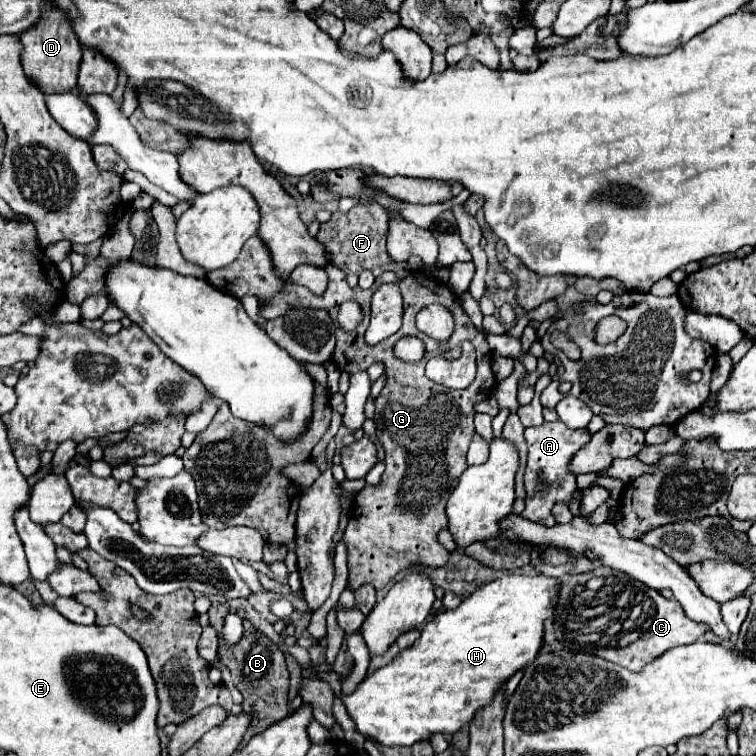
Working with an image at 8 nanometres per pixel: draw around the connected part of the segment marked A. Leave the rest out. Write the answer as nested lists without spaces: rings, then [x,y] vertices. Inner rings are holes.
[[[561,421],[543,423],[539,427],[525,429],[529,457],[525,469],[525,511],[521,513],[521,517],[549,527],[557,523],[551,513],[553,505],[557,503],[569,505],[573,501],[573,493],[577,491],[577,481],[575,481],[577,475],[569,471],[571,457],[575,457],[575,453],[583,449],[587,441],[591,441],[591,435],[593,433],[589,429],[567,429],[567,425],[563,425]]]

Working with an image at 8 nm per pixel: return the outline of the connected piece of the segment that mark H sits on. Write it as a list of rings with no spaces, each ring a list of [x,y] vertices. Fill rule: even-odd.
[[[507,573],[479,587],[471,597],[463,599],[457,609],[435,615],[421,631],[421,637],[401,651],[391,665],[365,677],[351,695],[343,695],[343,703],[355,721],[357,731],[383,745],[407,747],[419,741],[429,741],[433,733],[453,735],[459,731],[479,709],[493,701],[501,685],[535,661],[545,643],[545,621],[555,615],[555,597],[559,597],[559,589],[561,581],[543,573],[535,577]]]

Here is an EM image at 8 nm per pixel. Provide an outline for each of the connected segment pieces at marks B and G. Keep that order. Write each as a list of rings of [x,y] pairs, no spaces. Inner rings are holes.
[[[259,629],[245,631],[239,645],[219,647],[219,661],[231,671],[235,687],[243,695],[243,711],[253,713],[251,729],[247,735],[255,735],[275,721],[289,715],[289,671],[285,663],[285,655],[281,649]]]
[[[327,265],[325,273],[329,275],[329,285],[323,295],[315,295],[307,287],[285,283],[283,291],[275,295],[267,307],[263,309],[263,317],[275,319],[275,317],[285,317],[293,309],[323,309],[327,311],[333,321],[337,315],[337,307],[343,301],[357,301],[363,311],[365,319],[363,323],[353,331],[347,333],[345,337],[337,335],[335,351],[331,361],[339,367],[343,373],[359,373],[367,371],[373,363],[383,363],[385,365],[385,375],[387,383],[379,397],[375,399],[375,425],[377,425],[377,435],[381,445],[385,447],[385,473],[381,477],[381,483],[375,485],[375,489],[369,489],[365,485],[353,505],[353,513],[349,519],[349,525],[345,529],[345,543],[349,549],[349,577],[351,577],[351,587],[357,589],[363,583],[371,583],[375,589],[385,587],[397,573],[415,567],[415,565],[425,565],[425,567],[439,567],[447,563],[447,549],[437,541],[437,535],[441,529],[447,529],[447,515],[445,515],[445,505],[449,495],[453,493],[461,473],[467,469],[467,449],[471,443],[471,437],[475,433],[473,427],[473,405],[487,399],[493,393],[495,387],[495,375],[491,371],[491,359],[493,353],[487,345],[487,337],[483,335],[481,329],[477,329],[467,313],[463,311],[461,303],[457,301],[457,295],[441,283],[441,297],[425,287],[425,281],[429,281],[429,275],[421,271],[411,271],[407,277],[399,279],[397,273],[383,273],[375,279],[373,287],[363,291],[361,287],[351,289],[345,281],[345,277],[335,277],[335,265]],[[383,283],[395,283],[401,289],[403,295],[403,325],[401,329],[387,337],[385,341],[377,345],[367,345],[363,335],[369,325],[369,305],[371,305],[371,295],[377,291],[379,285]],[[429,303],[439,303],[445,305],[449,311],[453,311],[455,321],[457,321],[457,337],[469,339],[475,349],[477,349],[477,377],[467,389],[447,389],[443,385],[435,385],[431,379],[425,377],[425,363],[427,359],[439,355],[443,349],[425,333],[421,333],[415,327],[415,315],[421,311],[421,307],[427,307]],[[403,335],[417,335],[425,343],[425,359],[421,363],[403,363],[393,357],[393,345],[399,337]]]

